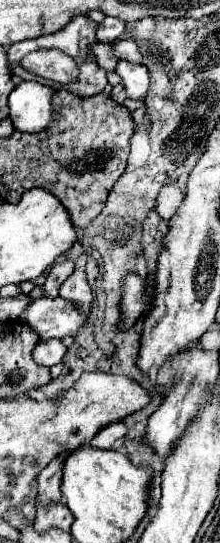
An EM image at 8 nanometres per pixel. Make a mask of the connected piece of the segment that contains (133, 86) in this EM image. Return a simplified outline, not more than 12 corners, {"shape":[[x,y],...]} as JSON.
{"shape":[[119,61],[129,99],[147,99],[151,79],[145,65]]}

